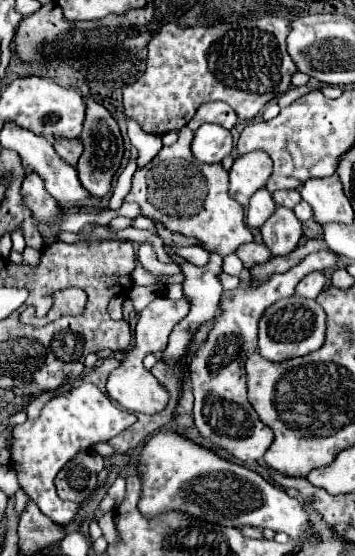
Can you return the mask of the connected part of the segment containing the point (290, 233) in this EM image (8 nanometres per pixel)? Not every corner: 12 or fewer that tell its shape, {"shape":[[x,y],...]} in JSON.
{"shape":[[278,206],[260,228],[274,256],[292,252],[302,238],[302,222]]}

